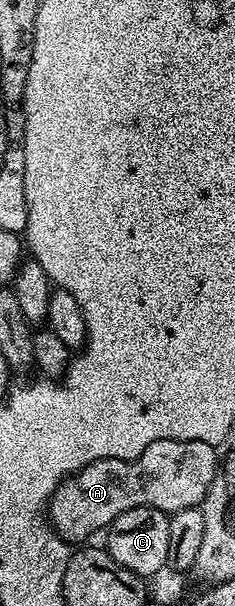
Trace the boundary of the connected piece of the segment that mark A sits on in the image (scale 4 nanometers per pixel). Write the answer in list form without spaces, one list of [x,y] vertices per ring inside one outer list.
[[[158,439],[154,443],[150,443],[150,447],[146,447],[146,451],[142,451],[142,455],[138,455],[132,461],[123,461],[122,459],[98,459],[94,463],[90,463],[86,467],[82,467],[78,473],[72,474],[71,477],[67,477],[64,481],[61,481],[60,485],[54,491],[51,501],[48,502],[46,510],[47,516],[50,518],[50,524],[56,531],[56,536],[63,539],[65,542],[73,543],[72,541],[80,541],[76,543],[84,543],[91,533],[107,530],[114,519],[118,519],[118,515],[122,515],[122,511],[130,511],[134,507],[150,507],[151,509],[157,509],[166,514],[174,514],[183,509],[197,508],[203,502],[204,496],[208,494],[208,488],[210,483],[214,479],[216,470],[218,468],[218,449],[217,446],[210,443],[202,443],[201,441],[179,441],[178,439]]]

